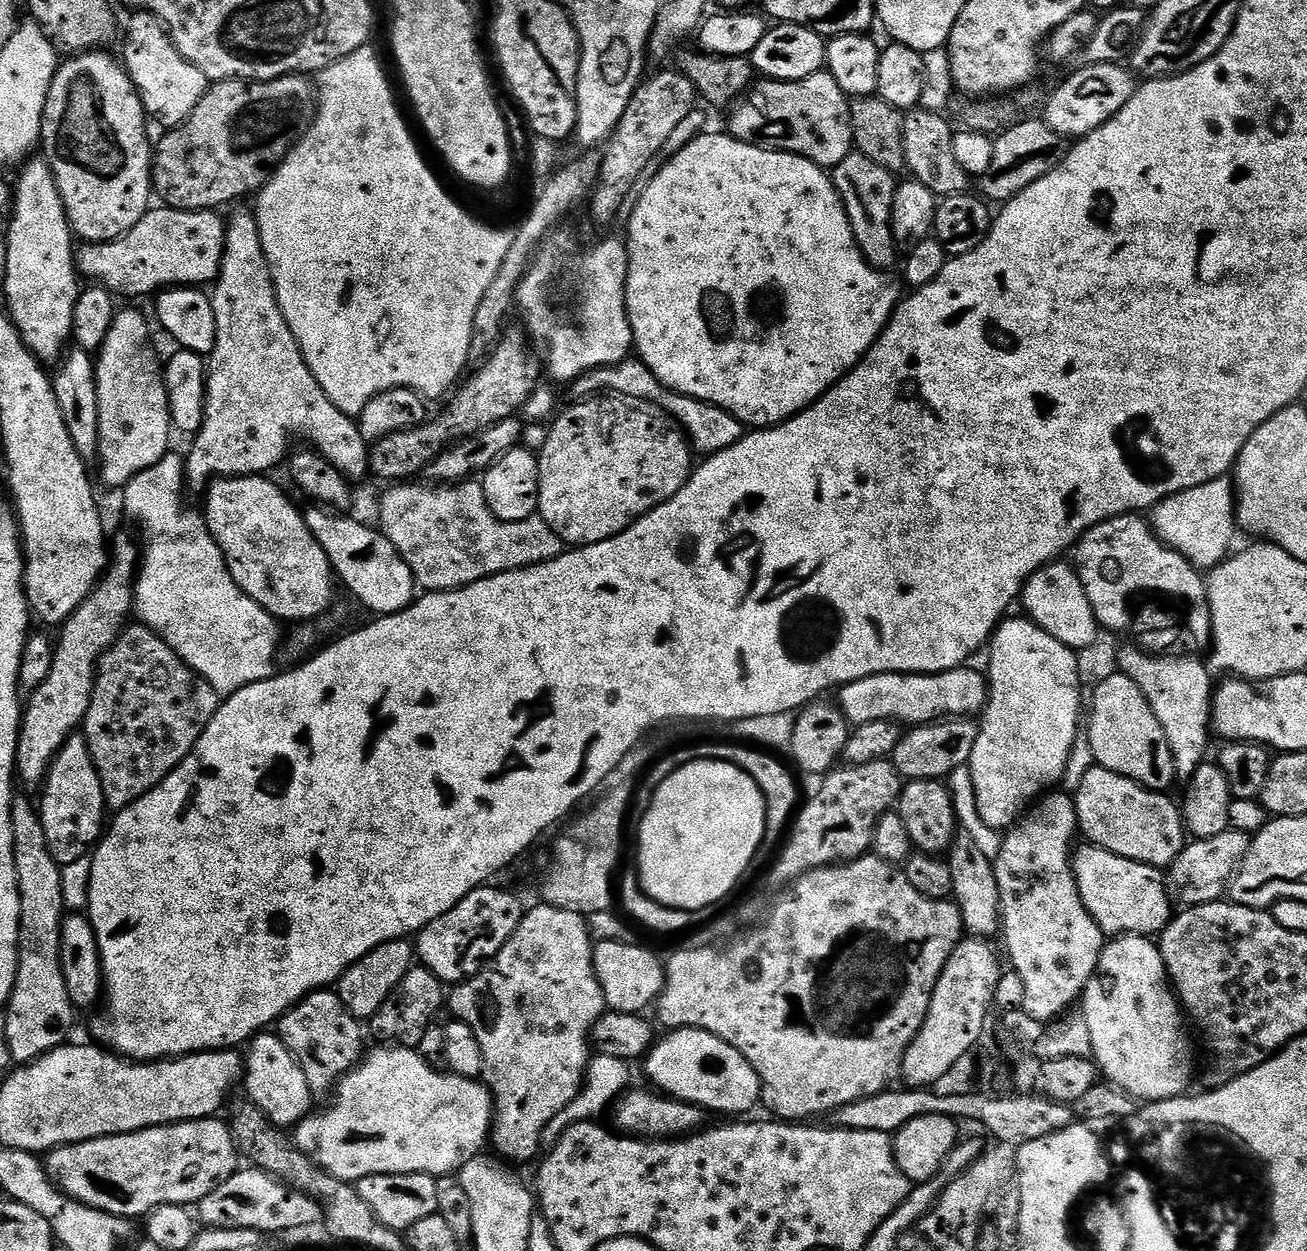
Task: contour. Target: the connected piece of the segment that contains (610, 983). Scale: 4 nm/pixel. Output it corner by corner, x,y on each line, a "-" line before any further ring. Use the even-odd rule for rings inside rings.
595,941
592,949
594,974
598,978
598,986
602,986
605,1005
613,1012
643,1013
643,1008
651,1009
662,994
666,975
665,961
659,960
642,944

